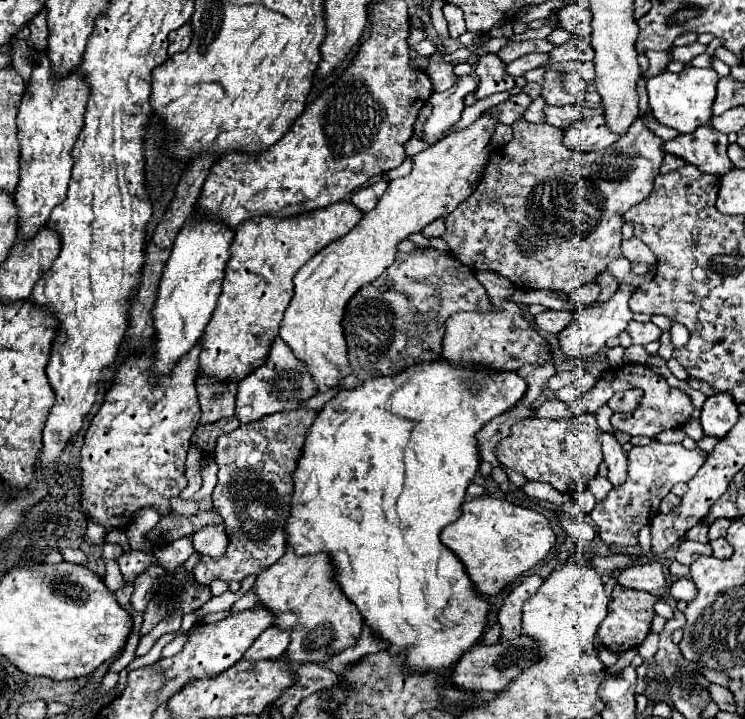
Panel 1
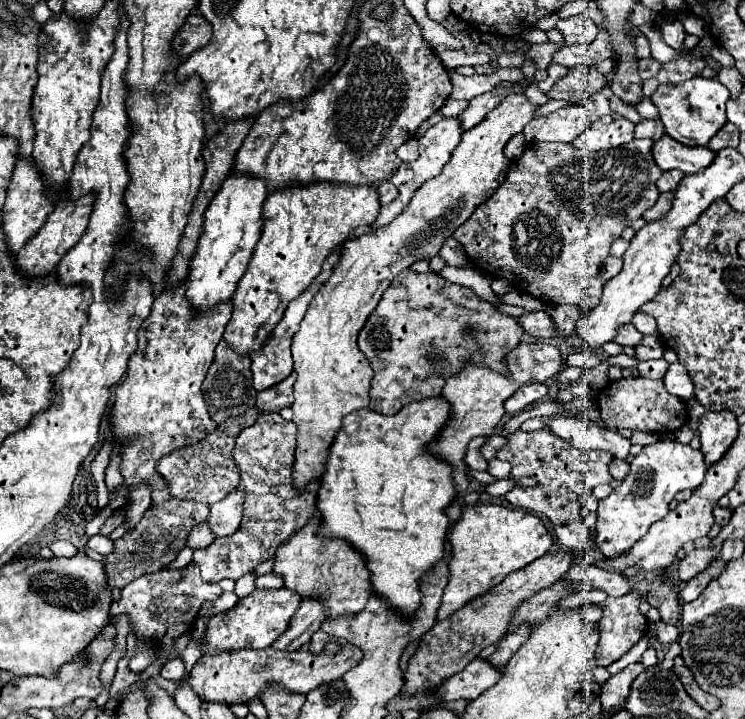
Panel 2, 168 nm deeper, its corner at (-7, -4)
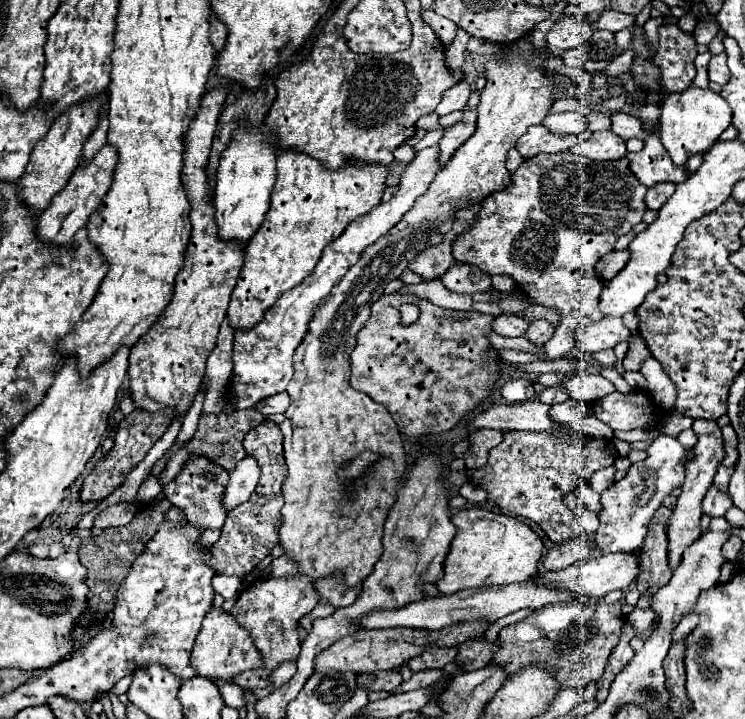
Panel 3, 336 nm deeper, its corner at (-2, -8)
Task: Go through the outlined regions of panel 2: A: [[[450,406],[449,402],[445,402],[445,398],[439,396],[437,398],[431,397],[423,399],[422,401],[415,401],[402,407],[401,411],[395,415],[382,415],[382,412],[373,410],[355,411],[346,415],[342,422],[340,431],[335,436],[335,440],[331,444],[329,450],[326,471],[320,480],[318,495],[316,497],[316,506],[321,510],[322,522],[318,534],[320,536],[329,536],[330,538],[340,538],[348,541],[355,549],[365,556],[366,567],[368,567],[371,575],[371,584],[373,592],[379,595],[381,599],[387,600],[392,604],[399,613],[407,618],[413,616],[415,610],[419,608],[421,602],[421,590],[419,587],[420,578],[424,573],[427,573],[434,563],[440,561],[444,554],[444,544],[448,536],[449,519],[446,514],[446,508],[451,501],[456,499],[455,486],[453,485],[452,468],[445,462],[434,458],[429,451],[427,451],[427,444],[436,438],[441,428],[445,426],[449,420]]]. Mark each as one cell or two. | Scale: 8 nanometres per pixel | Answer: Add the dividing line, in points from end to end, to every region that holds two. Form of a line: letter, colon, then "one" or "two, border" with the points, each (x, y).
A: one

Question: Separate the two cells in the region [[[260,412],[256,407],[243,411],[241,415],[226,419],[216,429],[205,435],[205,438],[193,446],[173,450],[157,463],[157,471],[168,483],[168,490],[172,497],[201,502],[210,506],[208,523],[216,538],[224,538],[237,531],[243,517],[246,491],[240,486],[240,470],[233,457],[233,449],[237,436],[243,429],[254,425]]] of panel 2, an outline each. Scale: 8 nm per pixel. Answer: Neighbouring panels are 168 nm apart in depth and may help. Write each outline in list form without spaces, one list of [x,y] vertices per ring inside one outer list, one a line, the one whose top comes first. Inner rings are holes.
[[[256,407],[243,411],[241,415],[226,419],[224,423],[217,425],[216,429],[205,435],[200,442],[183,447],[181,450],[173,450],[172,454],[161,458],[156,469],[168,483],[172,497],[210,506],[224,499],[234,487],[240,486],[240,470],[233,457],[233,449],[239,433],[254,425],[259,415],[260,412]]]
[[[242,486],[234,487],[230,493],[214,505],[210,505],[208,523],[216,538],[224,538],[237,531],[243,517],[246,491]]]

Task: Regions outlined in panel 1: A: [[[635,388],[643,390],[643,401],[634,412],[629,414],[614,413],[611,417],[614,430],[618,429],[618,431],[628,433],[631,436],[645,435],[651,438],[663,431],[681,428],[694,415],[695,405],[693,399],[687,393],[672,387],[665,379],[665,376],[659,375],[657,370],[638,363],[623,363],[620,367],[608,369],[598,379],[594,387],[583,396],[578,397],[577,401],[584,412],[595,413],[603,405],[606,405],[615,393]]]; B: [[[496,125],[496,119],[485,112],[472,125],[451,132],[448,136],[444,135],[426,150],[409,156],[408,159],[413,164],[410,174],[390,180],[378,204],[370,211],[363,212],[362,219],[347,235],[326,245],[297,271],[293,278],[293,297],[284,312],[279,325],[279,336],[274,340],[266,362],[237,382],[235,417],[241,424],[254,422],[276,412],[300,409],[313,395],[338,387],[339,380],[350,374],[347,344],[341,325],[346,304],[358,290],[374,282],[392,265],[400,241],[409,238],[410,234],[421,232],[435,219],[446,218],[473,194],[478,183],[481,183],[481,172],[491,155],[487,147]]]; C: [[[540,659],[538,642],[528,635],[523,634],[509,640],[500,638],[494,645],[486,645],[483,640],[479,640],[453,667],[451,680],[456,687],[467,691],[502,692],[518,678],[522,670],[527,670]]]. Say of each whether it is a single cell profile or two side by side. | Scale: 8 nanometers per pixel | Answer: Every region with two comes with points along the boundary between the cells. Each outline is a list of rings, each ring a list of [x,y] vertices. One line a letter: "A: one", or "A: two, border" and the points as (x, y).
A: one
B: two, border (279, 335), (306, 366), (319, 391)
C: one

